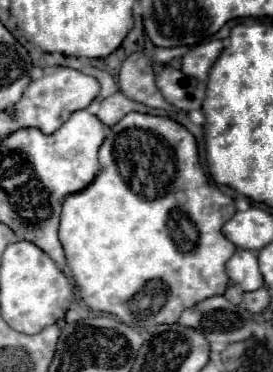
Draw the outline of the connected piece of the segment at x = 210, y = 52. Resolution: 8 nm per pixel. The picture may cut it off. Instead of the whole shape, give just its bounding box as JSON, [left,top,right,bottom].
[181,39,223,81]

